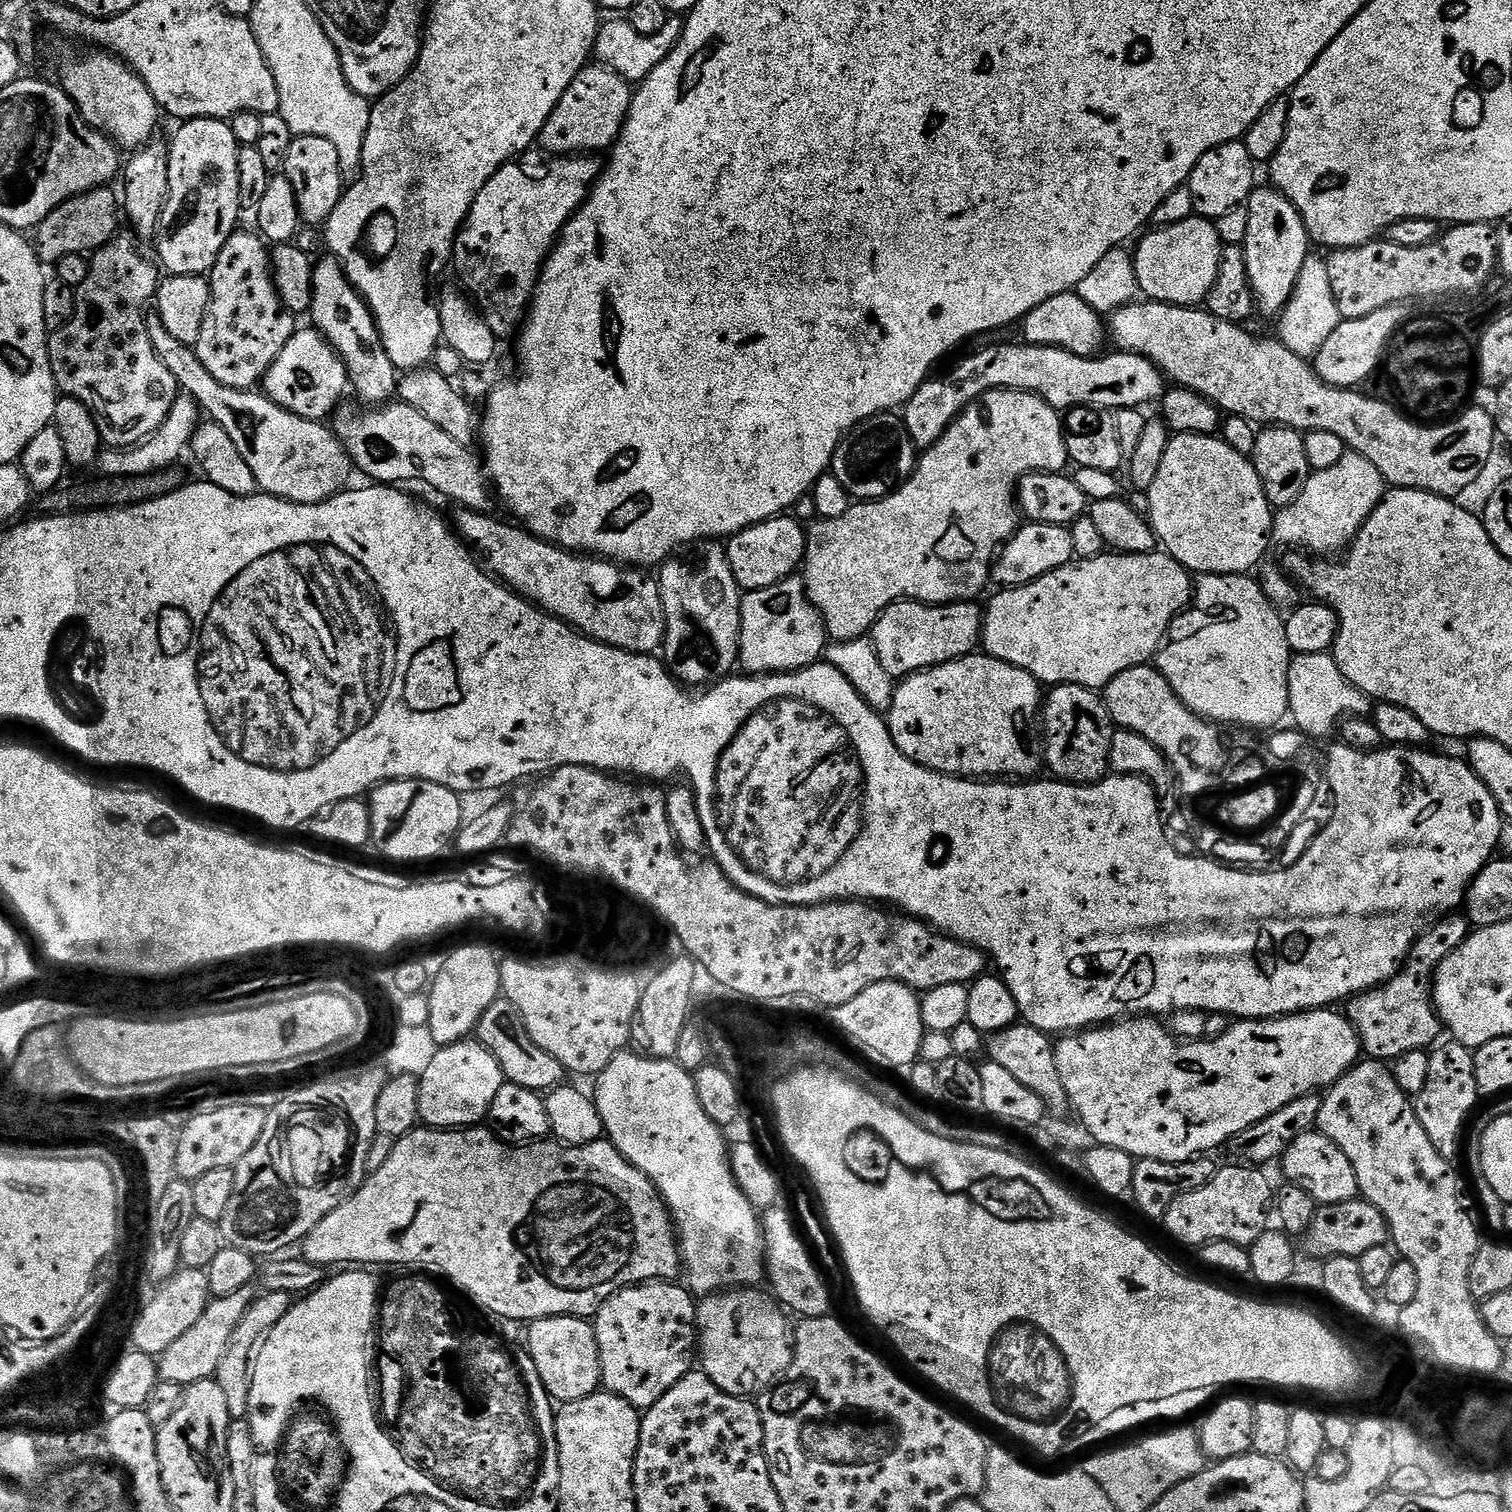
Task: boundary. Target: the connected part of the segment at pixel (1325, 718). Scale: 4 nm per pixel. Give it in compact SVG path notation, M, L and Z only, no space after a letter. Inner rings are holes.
M1328 652L1318 654L1295 653L1288 671L1288 711L1290 720L1305 737L1328 736L1337 731L1345 718L1364 718L1371 713L1373 701L1342 670L1338 670L1335 655Z

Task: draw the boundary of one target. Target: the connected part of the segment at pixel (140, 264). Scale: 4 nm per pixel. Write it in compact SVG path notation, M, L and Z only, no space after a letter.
M117 235L104 247L96 249L90 260L86 282L82 282L82 286L76 289L74 318L66 327L51 333L48 338L50 366L54 370L57 389L63 395L78 398L78 402L82 402L96 415L101 441L108 448L130 448L153 436L162 422L166 422L178 395L176 380L155 353L147 333L144 304L153 303L162 276L157 265L152 265L140 253L141 245L137 237L127 235Z

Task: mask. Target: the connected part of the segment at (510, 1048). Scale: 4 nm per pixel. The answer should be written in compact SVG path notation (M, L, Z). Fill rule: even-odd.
M497 999L496 1003L490 1006L490 1010L482 1014L482 1018L476 1024L474 1036L487 1046L494 1058L498 1058L498 1066L502 1066L502 1074L507 1083L526 1086L526 1090L534 1090L541 1094L547 1094L565 1083L566 1073L562 1062L546 1054L546 1050L542 1050L542 1046L538 1046L534 1038L530 1038L524 1019L517 1014L516 1007L509 1000Z

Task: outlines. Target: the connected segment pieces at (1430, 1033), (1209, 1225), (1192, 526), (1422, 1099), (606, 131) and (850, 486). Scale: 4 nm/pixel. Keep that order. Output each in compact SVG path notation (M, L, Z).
M1459 911L1441 915L1413 944L1404 967L1395 976L1369 992L1360 992L1346 1004L1346 1015L1360 1039L1365 1057L1391 1062L1410 1050L1428 1050L1441 1039L1442 1025L1432 1000L1432 980L1441 962L1462 942L1470 931L1467 915Z
M1221 1167L1206 1186L1198 1186L1198 1190L1190 1190L1170 1202L1162 1224L1178 1243L1203 1246L1210 1242L1234 1242L1251 1249L1260 1235L1269 1231L1268 1212L1270 1216L1274 1208L1274 1188L1272 1192L1271 1182L1259 1167L1240 1167L1244 1168Z
M1181 432L1173 435L1166 446L1166 458L1158 469L1158 478L1147 488L1147 519L1163 551L1187 568L1189 573L1241 574L1251 573L1252 567L1268 552L1272 540L1274 509L1262 490L1262 481L1251 459L1232 444L1219 440L1219 435L1199 436Z
M1455 1038L1449 1039L1449 1044L1444 1043L1437 1043L1428 1052L1430 1070L1426 1077L1426 1086L1422 1086L1422 1094L1414 1097L1414 1107L1418 1122L1422 1122L1422 1130L1426 1130L1426 1138L1434 1142L1434 1150L1438 1150L1444 1160L1452 1162L1460 1152L1464 1123L1475 1110L1476 1100L1479 1101L1481 1095L1478 1082L1474 1078L1473 1049L1462 1046Z
M599 62L589 63L574 78L574 82L570 82L566 94L562 94L558 106L554 106L554 114L550 114L550 118L546 118L546 126L542 126L540 131L539 147L550 156L600 154L596 152L602 151L603 148L604 151L611 149L620 136L622 126L628 117L633 91L633 85L622 79L614 70L610 70Z
M881 414L866 418L840 439L830 472L842 486L846 486L852 497L867 502L888 495L909 480L916 469L917 459L917 446L905 430L901 417Z

